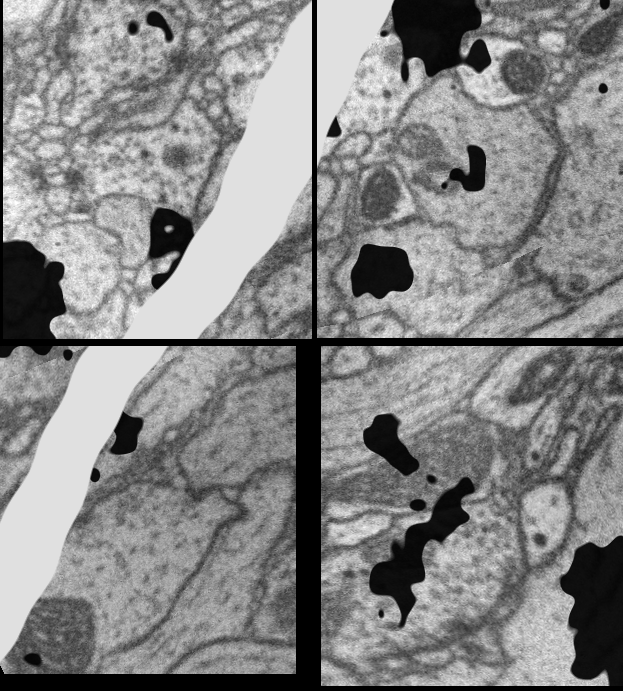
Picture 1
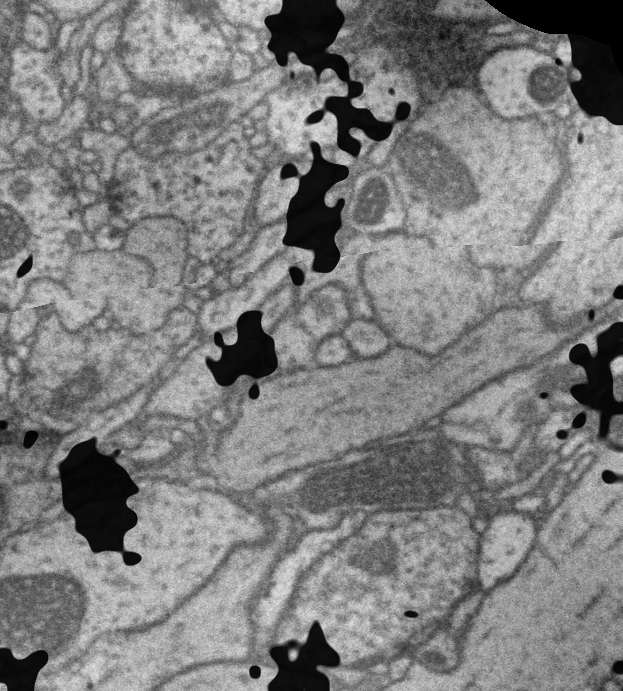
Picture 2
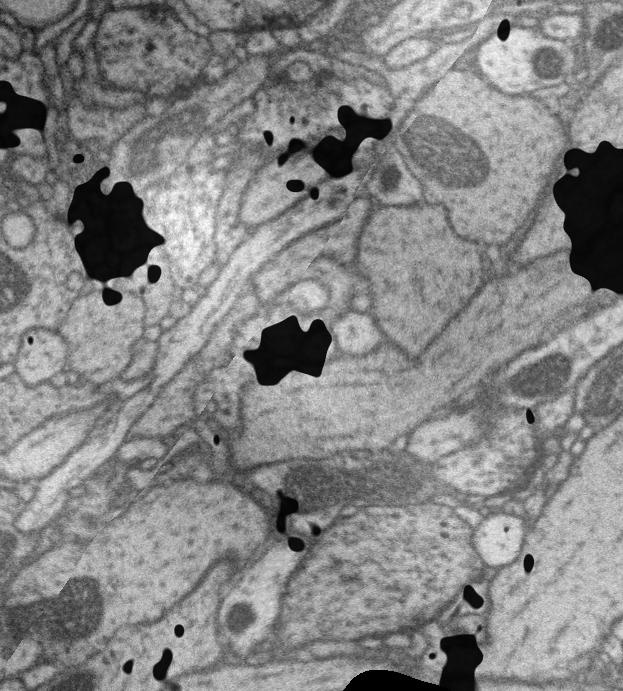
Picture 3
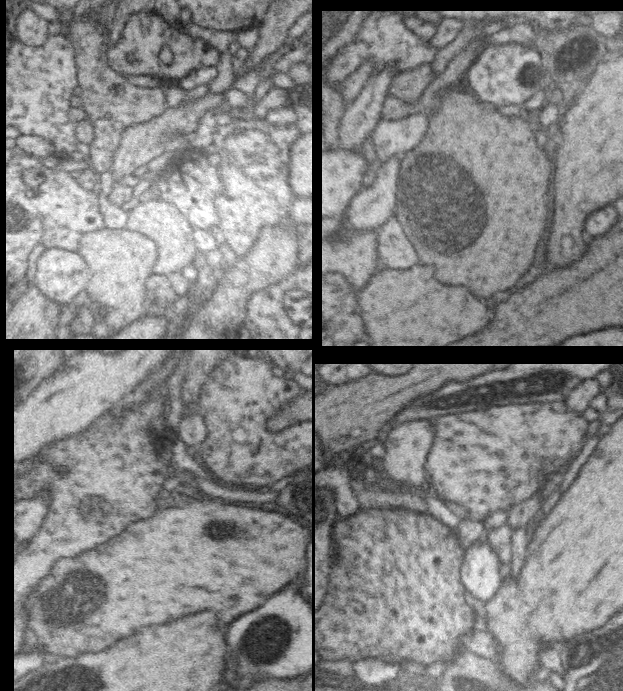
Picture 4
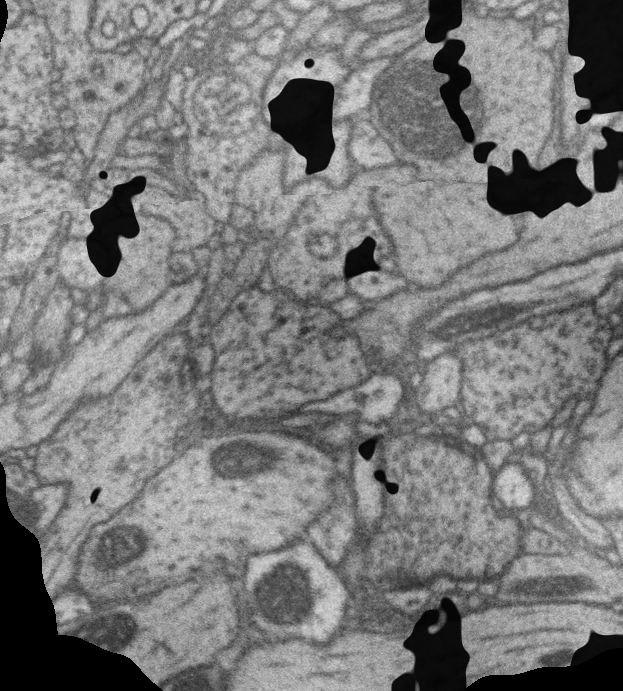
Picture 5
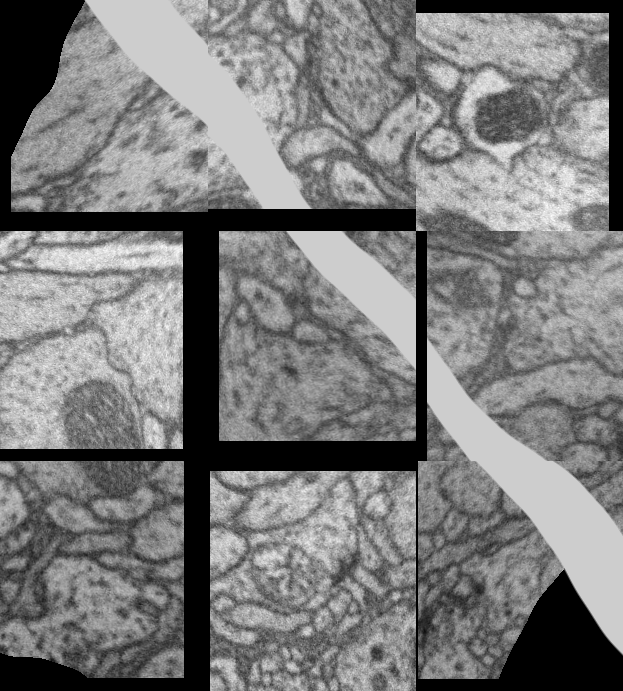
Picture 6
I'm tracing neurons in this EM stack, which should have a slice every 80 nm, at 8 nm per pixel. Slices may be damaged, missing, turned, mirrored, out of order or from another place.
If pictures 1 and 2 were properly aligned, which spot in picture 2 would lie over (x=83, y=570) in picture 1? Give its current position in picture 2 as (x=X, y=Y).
(x=72, y=552)

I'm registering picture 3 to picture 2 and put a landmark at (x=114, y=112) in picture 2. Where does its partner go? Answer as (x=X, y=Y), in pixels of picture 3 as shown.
(x=95, y=128)

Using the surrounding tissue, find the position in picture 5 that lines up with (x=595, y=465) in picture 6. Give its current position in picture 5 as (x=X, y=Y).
(x=62, y=255)

